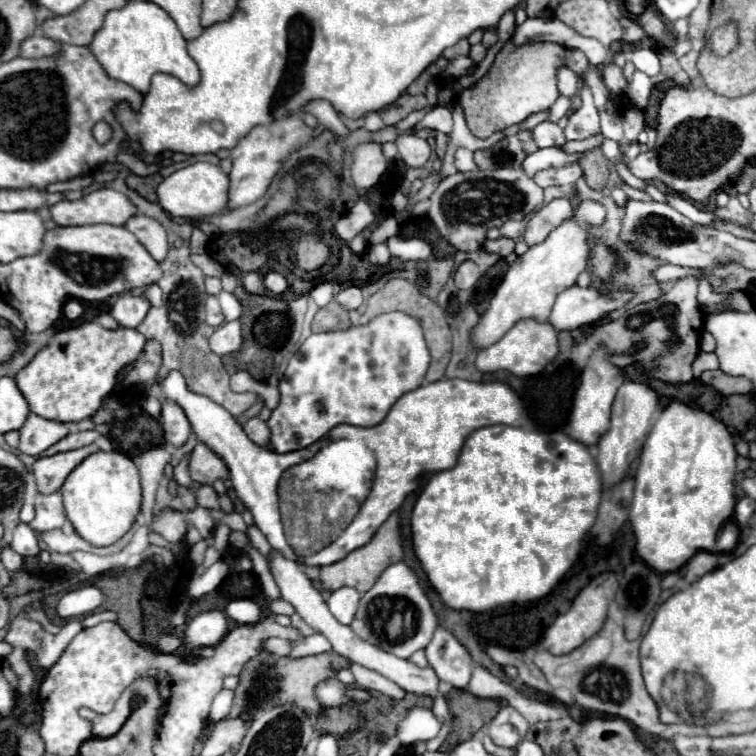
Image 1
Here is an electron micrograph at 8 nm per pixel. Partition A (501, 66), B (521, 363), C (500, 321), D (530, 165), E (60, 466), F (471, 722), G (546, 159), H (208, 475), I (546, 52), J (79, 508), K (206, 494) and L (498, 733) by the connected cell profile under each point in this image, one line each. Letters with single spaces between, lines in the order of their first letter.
A I
B
C
D G
E
F
H
J
K
L

